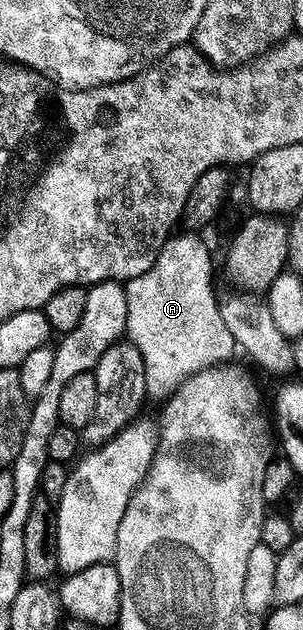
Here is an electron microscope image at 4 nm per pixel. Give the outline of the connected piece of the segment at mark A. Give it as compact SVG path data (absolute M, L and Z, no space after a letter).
M184 231L183 236L172 235L163 243L153 266L145 270L137 278L126 281L127 315L126 339L141 354L147 371L147 390L154 394L162 388L174 389L177 382L198 372L201 368L212 368L216 364L226 364L237 352L233 334L229 334L229 326L225 326L225 318L221 318L219 309L220 297L215 296L215 288L211 285L211 254L202 235Z

